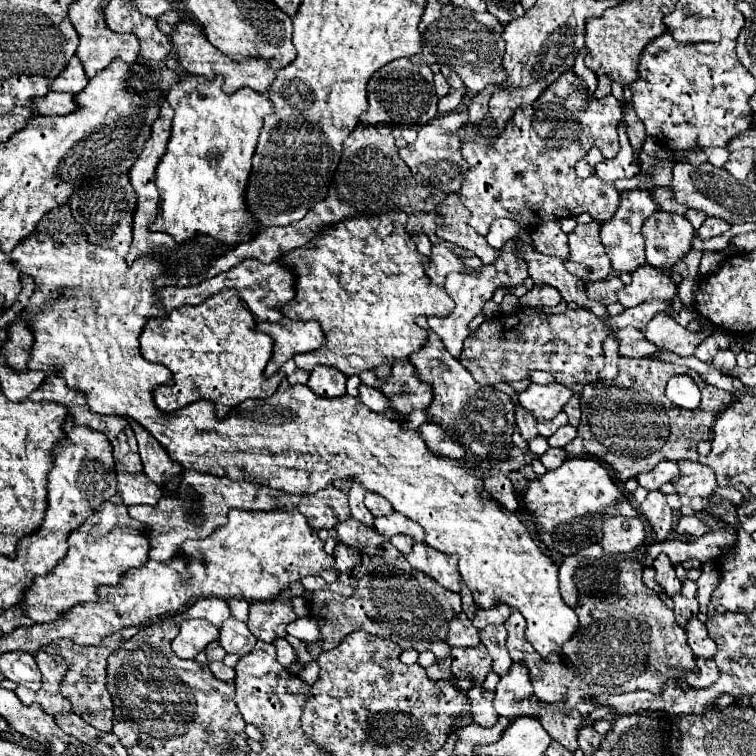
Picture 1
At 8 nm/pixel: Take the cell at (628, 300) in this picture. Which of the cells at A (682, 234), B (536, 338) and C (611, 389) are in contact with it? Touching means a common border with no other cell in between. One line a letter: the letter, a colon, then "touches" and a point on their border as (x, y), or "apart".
A: touches (656, 267)
B: touches (648, 300)
C: apart

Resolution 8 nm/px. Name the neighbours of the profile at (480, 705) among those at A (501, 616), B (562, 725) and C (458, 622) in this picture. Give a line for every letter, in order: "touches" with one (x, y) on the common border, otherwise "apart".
A: apart
B: apart
C: apart

